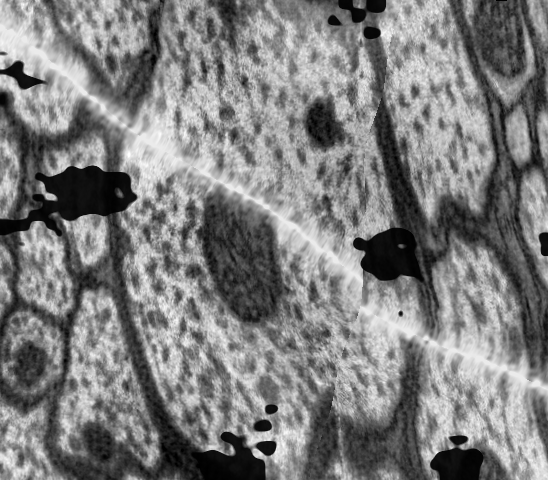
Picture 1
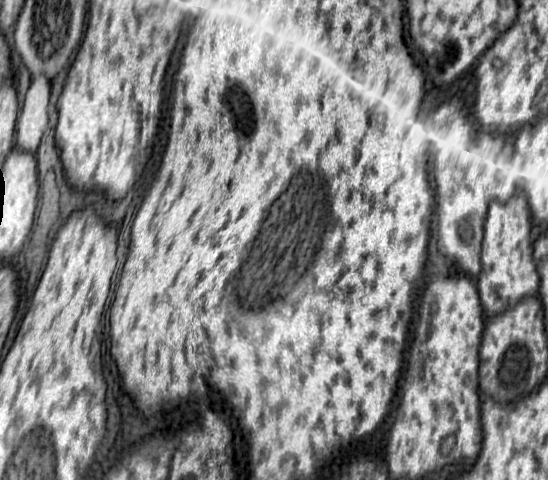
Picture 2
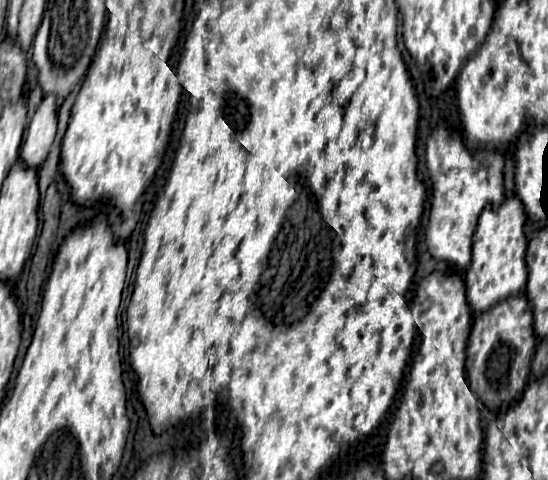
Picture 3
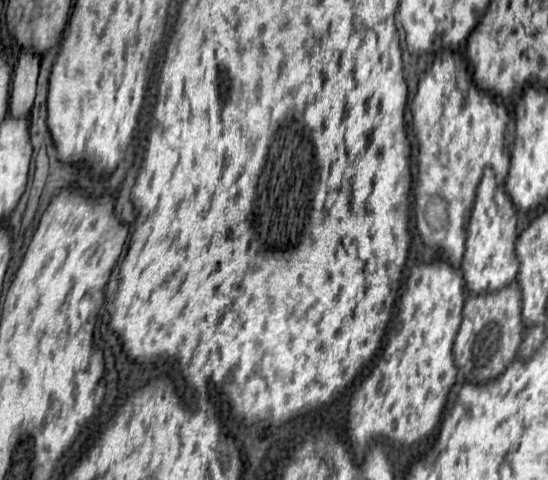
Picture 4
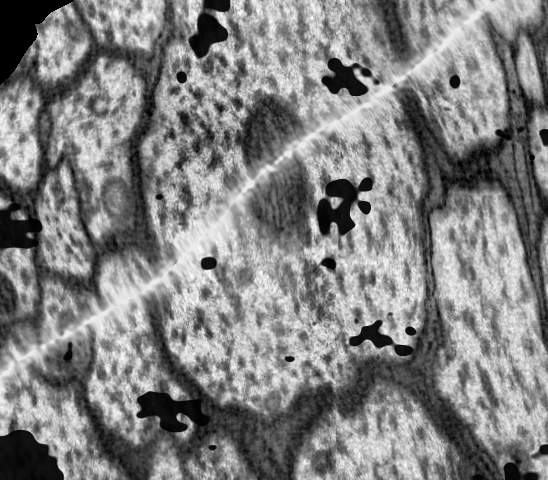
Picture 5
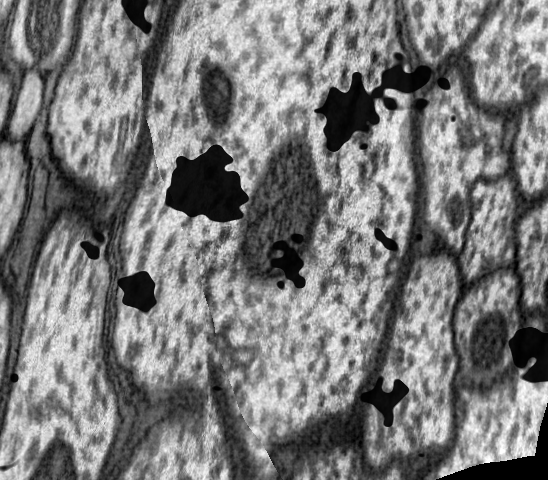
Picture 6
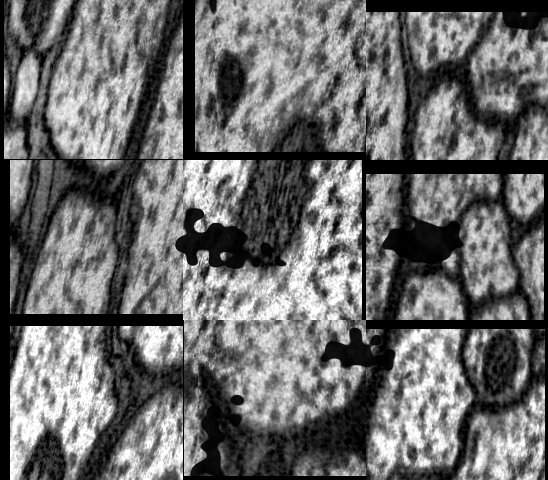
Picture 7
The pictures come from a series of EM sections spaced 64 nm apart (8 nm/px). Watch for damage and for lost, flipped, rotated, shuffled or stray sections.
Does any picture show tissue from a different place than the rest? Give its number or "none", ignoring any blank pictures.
none

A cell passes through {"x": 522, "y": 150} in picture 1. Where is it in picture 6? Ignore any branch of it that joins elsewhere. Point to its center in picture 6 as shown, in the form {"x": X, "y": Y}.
{"x": 25, "y": 110}

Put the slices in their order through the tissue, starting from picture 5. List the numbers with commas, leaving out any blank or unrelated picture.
5, 4, 7, 6, 2, 3, 1

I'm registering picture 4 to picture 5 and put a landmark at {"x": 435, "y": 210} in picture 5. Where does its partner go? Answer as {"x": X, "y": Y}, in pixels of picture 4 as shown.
{"x": 122, "y": 213}

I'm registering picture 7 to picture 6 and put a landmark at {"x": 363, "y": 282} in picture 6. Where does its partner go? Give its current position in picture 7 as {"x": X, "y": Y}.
{"x": 354, "y": 287}

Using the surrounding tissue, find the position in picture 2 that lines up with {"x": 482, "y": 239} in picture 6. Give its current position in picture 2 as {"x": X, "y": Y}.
{"x": 497, "y": 261}

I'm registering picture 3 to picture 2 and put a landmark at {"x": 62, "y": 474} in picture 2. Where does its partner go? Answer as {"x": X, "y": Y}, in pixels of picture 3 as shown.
{"x": 83, "y": 473}

